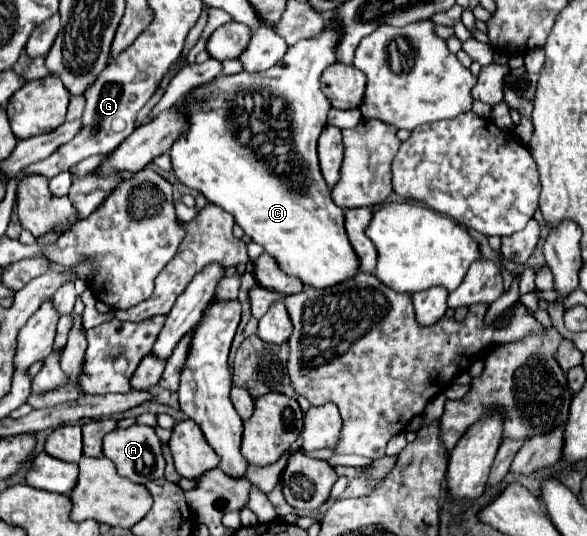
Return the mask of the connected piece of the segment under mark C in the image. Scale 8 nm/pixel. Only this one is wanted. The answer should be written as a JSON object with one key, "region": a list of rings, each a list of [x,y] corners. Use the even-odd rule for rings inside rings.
{"region":[[[326,23],[324,31],[314,39],[298,41],[286,51],[280,63],[264,73],[238,73],[230,77],[216,77],[204,87],[186,95],[186,99],[202,97],[202,107],[190,111],[190,129],[170,149],[174,175],[188,187],[200,191],[210,203],[232,213],[244,233],[272,255],[278,267],[308,287],[334,287],[358,275],[358,257],[354,255],[344,231],[344,211],[332,201],[316,155],[316,141],[326,125],[330,103],[320,89],[320,73],[336,61],[334,47],[338,31]],[[234,97],[248,97],[250,105],[238,105],[234,111]]]}

